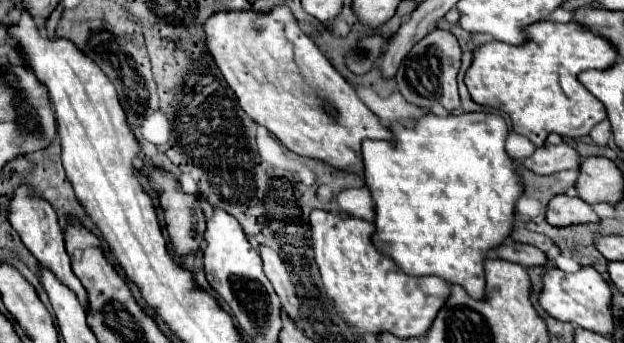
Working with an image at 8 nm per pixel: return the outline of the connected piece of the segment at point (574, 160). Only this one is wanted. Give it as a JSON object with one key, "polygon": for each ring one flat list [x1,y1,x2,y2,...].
{"polygon":[[550,133,548,139,546,139,546,145,538,147,528,159,522,159,522,161,518,161,518,163,522,163,524,167,528,167,530,171,534,171,534,173,538,173,538,175,552,175,552,173,562,171,562,169,578,169,578,167,580,167,580,161,582,161,582,157,578,155,576,149,572,149,560,135]]}

